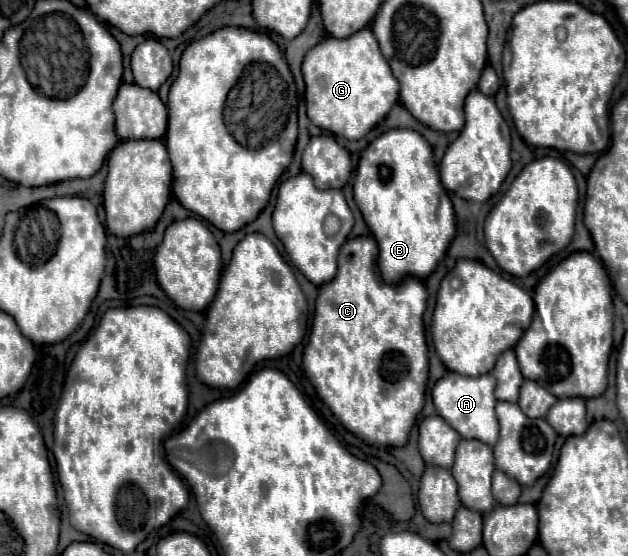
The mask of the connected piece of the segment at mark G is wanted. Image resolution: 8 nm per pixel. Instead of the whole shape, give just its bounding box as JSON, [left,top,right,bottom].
[303,28,399,140]

